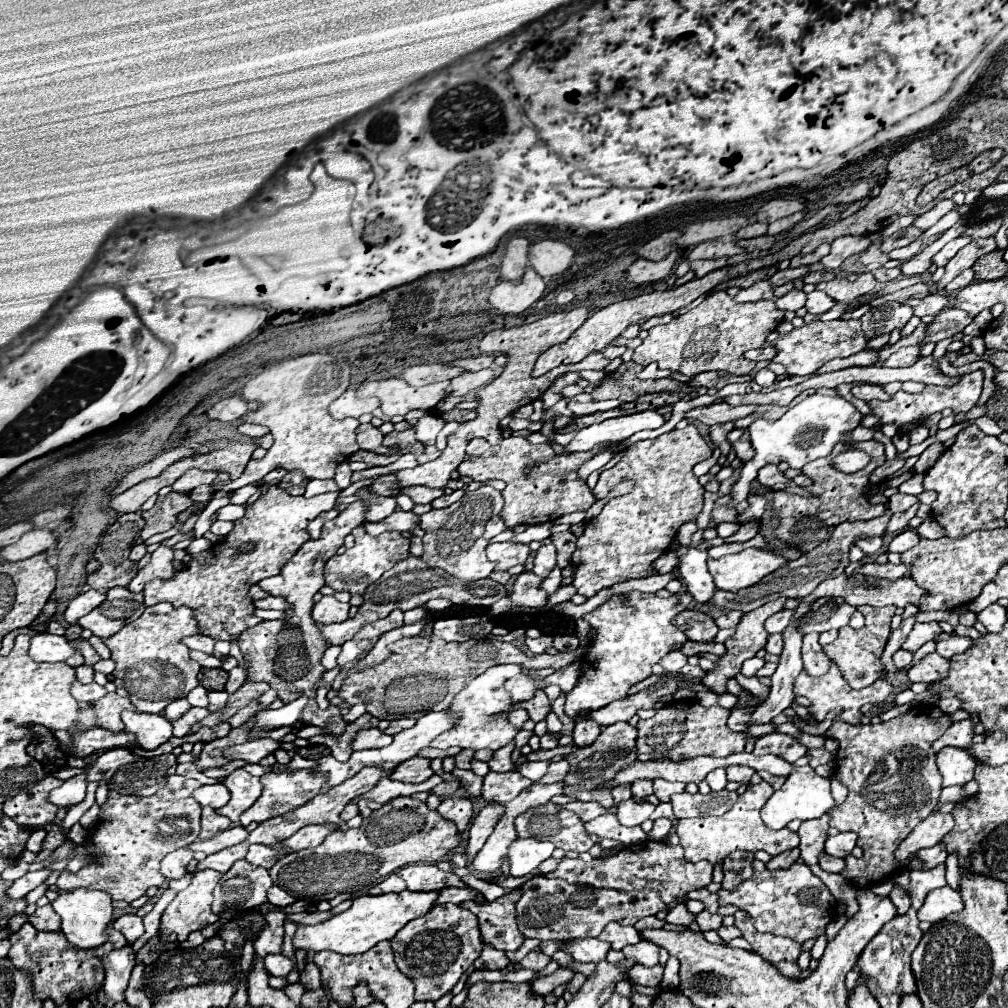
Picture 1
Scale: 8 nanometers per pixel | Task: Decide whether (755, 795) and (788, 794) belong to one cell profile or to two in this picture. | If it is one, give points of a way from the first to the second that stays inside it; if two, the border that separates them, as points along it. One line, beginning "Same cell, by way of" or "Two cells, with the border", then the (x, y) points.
Two cells, with the border (775, 791), (762, 808), (761, 819), (772, 830), (787, 828)

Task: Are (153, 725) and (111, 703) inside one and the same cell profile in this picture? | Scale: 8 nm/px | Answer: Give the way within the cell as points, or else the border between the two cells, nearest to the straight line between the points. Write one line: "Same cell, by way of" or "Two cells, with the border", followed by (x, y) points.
Two cells, with the border (125, 731), (125, 724), (122, 722), (121, 715), (123, 711), (131, 709)

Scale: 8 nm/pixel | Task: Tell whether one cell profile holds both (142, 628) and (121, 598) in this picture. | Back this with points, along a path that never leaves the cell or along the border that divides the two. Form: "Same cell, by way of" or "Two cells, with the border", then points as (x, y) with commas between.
Two cells, with the border (103, 639), (119, 632), (123, 625), (137, 620), (145, 610), (145, 607)

